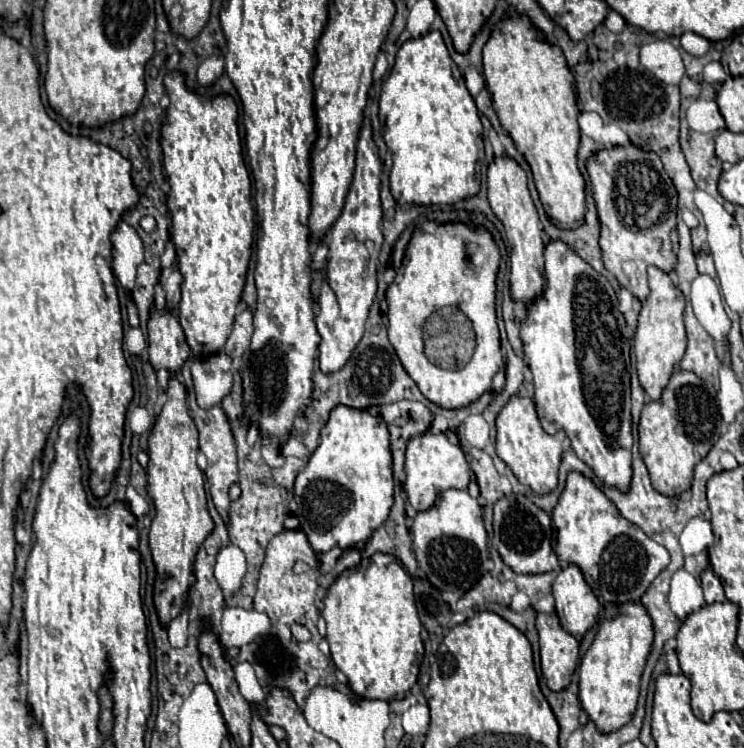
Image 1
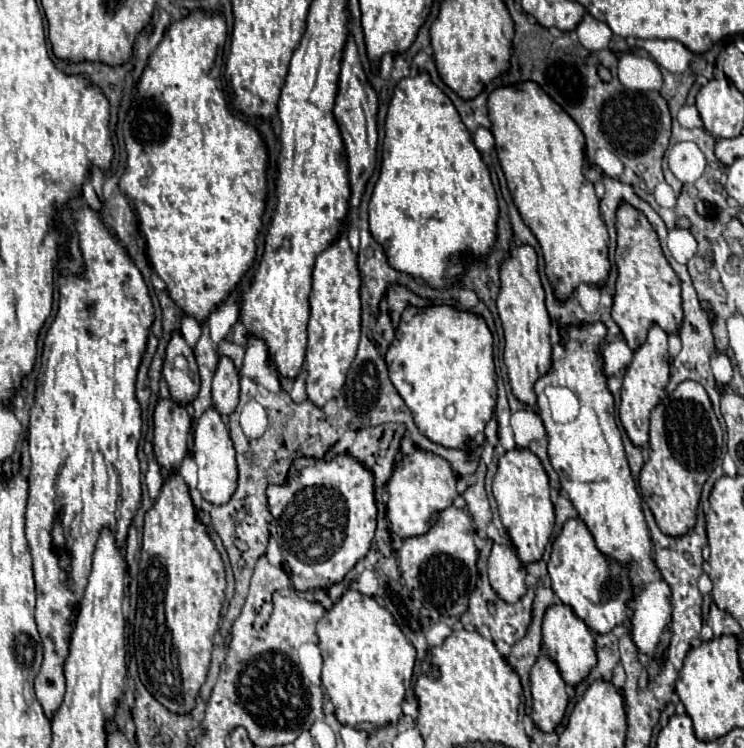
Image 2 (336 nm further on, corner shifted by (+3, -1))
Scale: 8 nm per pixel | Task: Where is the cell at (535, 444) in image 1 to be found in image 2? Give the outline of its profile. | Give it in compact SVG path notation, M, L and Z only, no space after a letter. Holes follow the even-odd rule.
M515 448L499 458L497 474L493 478L493 496L499 506L501 522L513 540L517 556L525 564L539 560L545 550L545 544L549 542L555 522L555 510L549 492L549 476L541 460L529 448Z

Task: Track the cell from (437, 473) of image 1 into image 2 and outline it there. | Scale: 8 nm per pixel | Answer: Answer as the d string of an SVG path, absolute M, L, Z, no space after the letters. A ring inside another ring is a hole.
M415 450L413 454L403 456L393 470L393 476L387 482L389 502L387 502L387 520L391 524L391 532L401 538L419 536L427 532L433 524L433 516L443 508L449 508L457 498L457 474L441 456L425 450Z

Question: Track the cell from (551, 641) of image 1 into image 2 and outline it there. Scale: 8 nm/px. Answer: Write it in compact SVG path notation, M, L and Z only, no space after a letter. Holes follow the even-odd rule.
M541 654L531 670L531 694L533 722L545 732L551 732L563 720L569 696L557 664L547 654Z

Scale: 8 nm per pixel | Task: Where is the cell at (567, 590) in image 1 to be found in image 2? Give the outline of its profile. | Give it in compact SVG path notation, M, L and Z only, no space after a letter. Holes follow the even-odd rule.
M559 602L547 608L543 616L543 646L547 648L547 656L559 666L561 676L567 684L577 684L581 682L589 670L595 666L595 634L587 628L587 624L573 612L571 606Z

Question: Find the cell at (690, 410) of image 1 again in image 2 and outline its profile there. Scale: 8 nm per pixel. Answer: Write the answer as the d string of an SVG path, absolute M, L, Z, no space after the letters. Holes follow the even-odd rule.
M681 382L651 412L647 460L639 476L643 500L665 534L681 536L695 526L701 486L721 458L723 430L711 400L699 382Z

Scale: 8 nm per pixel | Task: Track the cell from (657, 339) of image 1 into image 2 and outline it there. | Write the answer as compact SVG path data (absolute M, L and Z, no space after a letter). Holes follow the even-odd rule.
M653 324L649 328L647 340L633 352L633 360L625 372L623 390L621 390L621 408L619 418L623 428L627 430L631 442L635 446L645 446L649 440L649 412L659 404L661 396L665 394L665 386L669 382L669 350L667 350L667 332Z

